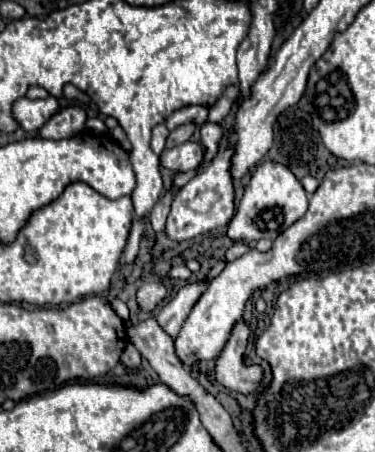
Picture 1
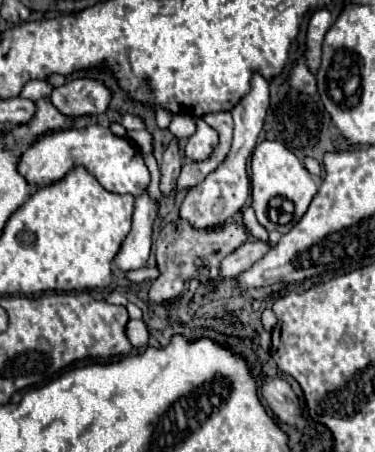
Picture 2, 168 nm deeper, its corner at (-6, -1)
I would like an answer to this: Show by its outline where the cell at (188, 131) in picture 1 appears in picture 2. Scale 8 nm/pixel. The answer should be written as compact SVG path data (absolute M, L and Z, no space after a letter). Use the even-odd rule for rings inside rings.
M171 139L165 153L163 153L163 163L161 163L161 191L167 195L179 177L181 171L181 153L179 153L179 141Z

